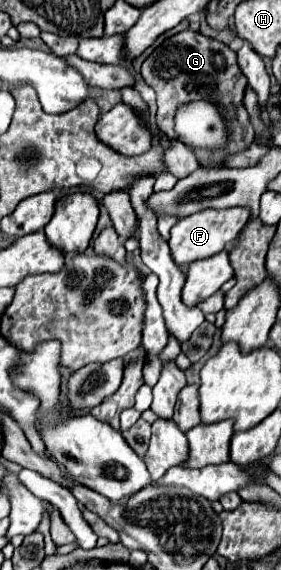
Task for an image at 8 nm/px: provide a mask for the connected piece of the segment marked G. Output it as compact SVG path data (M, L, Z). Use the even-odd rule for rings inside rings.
M182 31L174 37L170 37L162 47L158 47L152 57L148 57L142 63L140 71L142 79L156 91L156 101L158 101L158 113L156 113L156 123L158 127L170 137L178 139L174 131L174 115L176 111L196 99L212 101L224 107L222 115L228 121L228 141L220 147L220 155L232 155L242 149L248 149L254 139L254 127L250 123L250 115L244 109L244 91L246 91L246 77L242 75L238 63L236 63L236 53L210 37L204 37L196 31Z

